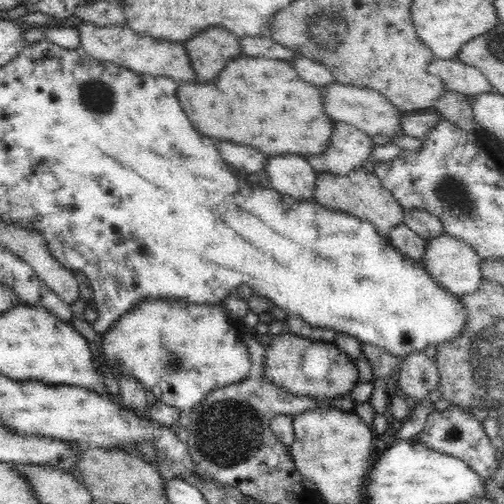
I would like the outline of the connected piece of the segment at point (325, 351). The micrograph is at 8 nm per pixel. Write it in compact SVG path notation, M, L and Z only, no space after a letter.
M285 331L272 336L271 342L264 347L264 358L262 378L296 396L310 396L318 400L334 399L350 393L358 384L355 361L341 352L335 343L313 341Z

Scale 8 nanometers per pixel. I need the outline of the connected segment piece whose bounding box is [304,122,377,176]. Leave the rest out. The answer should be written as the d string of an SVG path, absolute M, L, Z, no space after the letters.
M336 122L332 140L330 140L329 148L318 156L305 156L306 161L318 173L330 173L340 176L346 176L358 167L362 167L368 159L372 160L372 151L377 144L372 143L372 137L365 132L358 130L355 126Z

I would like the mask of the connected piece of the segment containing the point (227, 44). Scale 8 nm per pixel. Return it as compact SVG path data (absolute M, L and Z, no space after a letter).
M209 28L194 34L183 46L197 73L198 83L218 80L228 64L244 55L240 38L224 28Z

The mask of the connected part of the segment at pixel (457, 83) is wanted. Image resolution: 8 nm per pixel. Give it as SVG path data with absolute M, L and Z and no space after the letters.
M437 59L430 64L428 71L431 75L442 80L446 90L468 96L494 94L497 92L490 82L486 81L485 74L474 65L466 64L457 59Z

